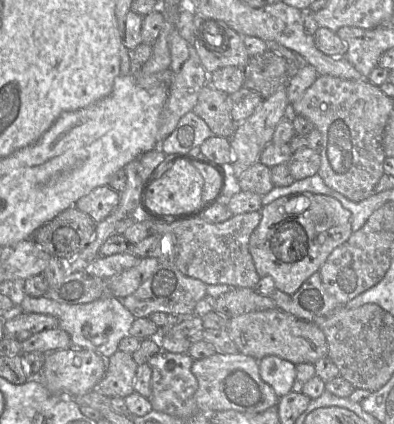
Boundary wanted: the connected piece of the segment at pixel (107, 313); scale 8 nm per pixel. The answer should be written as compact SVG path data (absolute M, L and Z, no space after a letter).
M110 294L86 304L75 305L59 303L46 296L25 295L19 307L27 313L54 316L58 320L58 327L70 335L73 347L91 350L105 358L109 358L119 350L118 345L121 339L130 336L129 330L135 319L122 301Z

